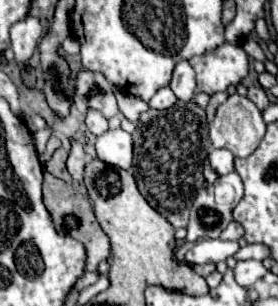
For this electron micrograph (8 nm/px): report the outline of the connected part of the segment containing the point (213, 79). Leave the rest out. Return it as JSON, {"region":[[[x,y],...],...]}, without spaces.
{"region":[[[223,43],[211,53],[189,59],[189,65],[197,73],[197,93],[225,91],[229,85],[237,85],[249,73],[249,57],[239,45]]]}

